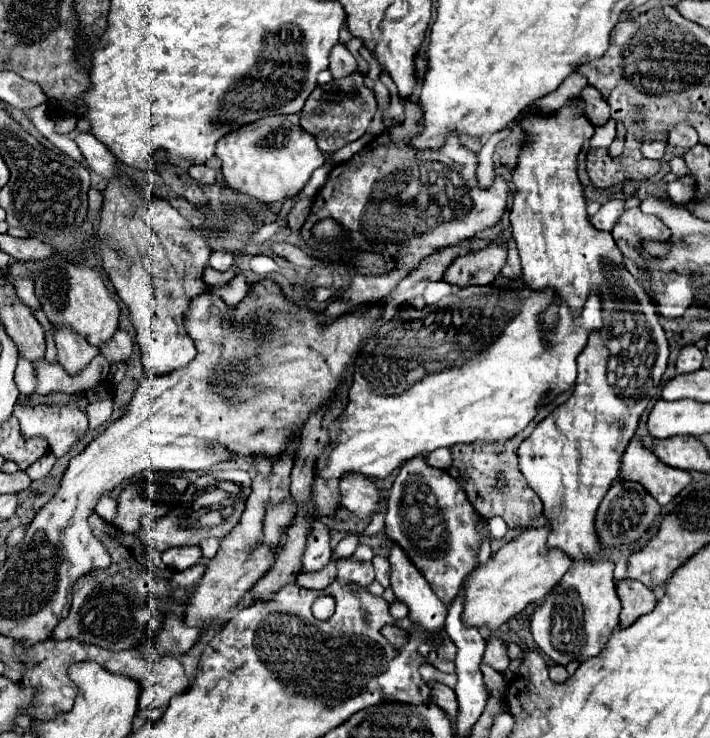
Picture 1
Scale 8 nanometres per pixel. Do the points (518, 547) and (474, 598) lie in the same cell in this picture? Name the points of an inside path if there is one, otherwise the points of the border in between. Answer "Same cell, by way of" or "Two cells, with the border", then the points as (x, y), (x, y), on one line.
Same cell, by way of (517, 561), (475, 599)

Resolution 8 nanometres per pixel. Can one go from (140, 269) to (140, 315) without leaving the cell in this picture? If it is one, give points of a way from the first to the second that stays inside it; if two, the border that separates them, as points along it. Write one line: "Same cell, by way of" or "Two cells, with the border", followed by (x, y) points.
Same cell, by way of (138, 292)

